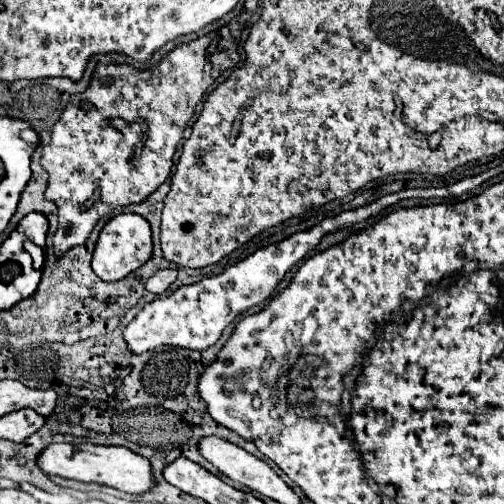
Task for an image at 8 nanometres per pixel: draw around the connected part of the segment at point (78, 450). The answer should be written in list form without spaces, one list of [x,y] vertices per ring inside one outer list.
[[[52,443],[36,459],[36,465],[46,475],[58,475],[64,479],[76,479],[76,481],[88,481],[88,483],[100,483],[108,485],[126,493],[144,493],[152,489],[154,477],[152,467],[146,457],[140,457],[138,453],[126,449],[126,447],[114,447],[114,445],[94,445],[94,443]]]

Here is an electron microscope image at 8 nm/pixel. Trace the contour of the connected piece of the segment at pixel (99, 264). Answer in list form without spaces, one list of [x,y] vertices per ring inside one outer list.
[[[122,213],[116,215],[112,221],[104,225],[100,231],[94,257],[92,257],[92,269],[102,281],[120,281],[140,265],[144,265],[152,255],[152,235],[150,235],[150,225],[144,217],[134,215],[134,213]]]

